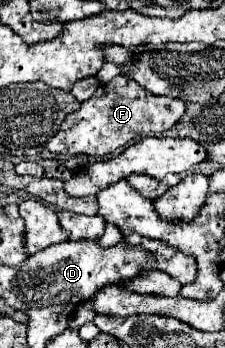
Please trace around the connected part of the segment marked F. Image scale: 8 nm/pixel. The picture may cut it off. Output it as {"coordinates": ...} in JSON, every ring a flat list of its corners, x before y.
{"coordinates":[[118,75,104,87,100,85,92,99,84,101,78,111,64,119,62,131,46,141,46,149,64,155,104,157,114,153,118,147,128,145,134,137,146,137,174,127,182,115,184,101,152,95,144,91,144,87,140,87,132,77]]}

